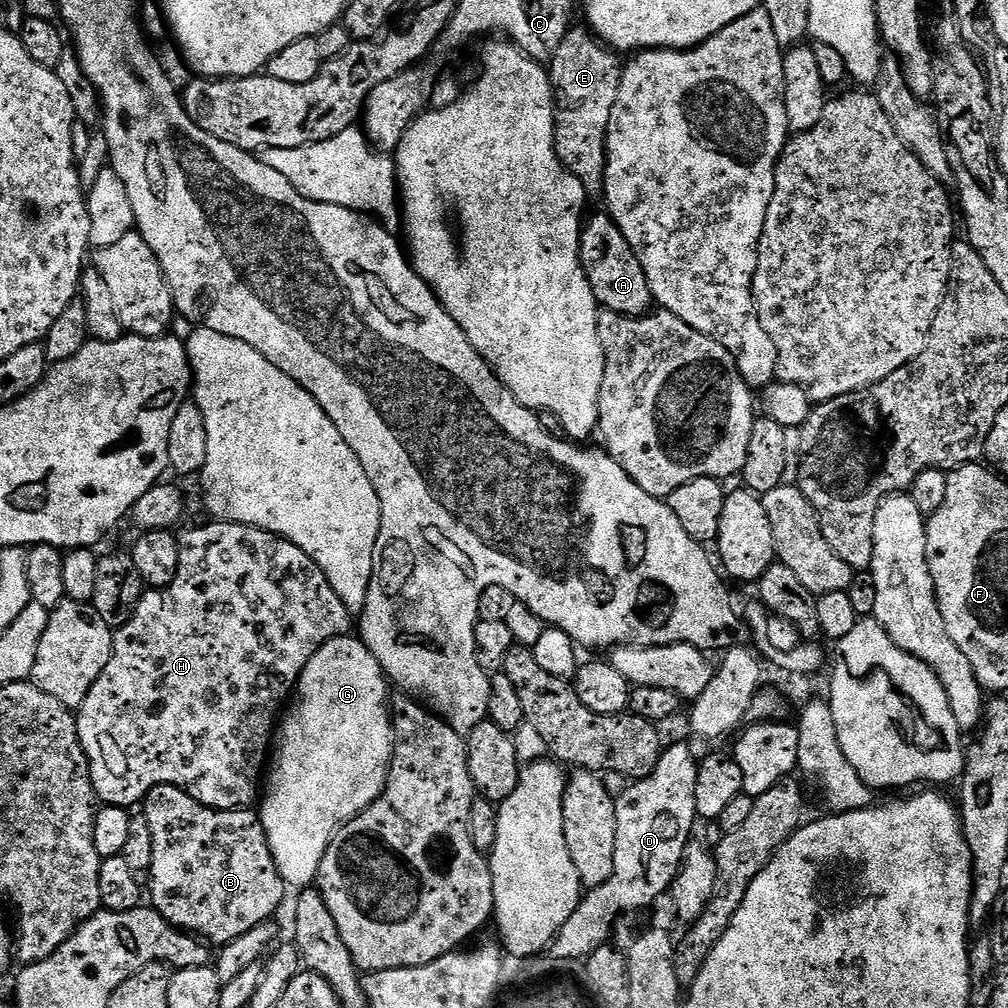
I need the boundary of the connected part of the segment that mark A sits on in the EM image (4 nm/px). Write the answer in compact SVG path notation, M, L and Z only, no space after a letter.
M602 212L587 221L581 234L580 254L597 305L610 312L620 312L623 316L643 316L653 307L650 282L640 264L639 253L609 213Z

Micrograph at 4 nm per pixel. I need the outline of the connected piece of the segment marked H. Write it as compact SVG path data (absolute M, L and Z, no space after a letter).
M231 520L207 523L179 537L180 569L168 587L145 591L140 598L140 605L132 611L132 617L115 629L110 662L106 670L102 670L98 682L90 686L90 694L86 694L78 709L78 734L88 756L97 797L105 805L131 809L132 804L139 805L148 792L160 784L176 784L208 808L221 808L223 812L251 809L262 792L262 781L266 776L266 765L270 760L270 749L274 744L274 733L282 709L289 703L296 685L300 683L306 662L310 662L317 650L335 636L353 631L353 613L344 604L343 597L336 593L336 587L328 580L318 561L306 550L285 536L275 536L265 528L233 524Z

